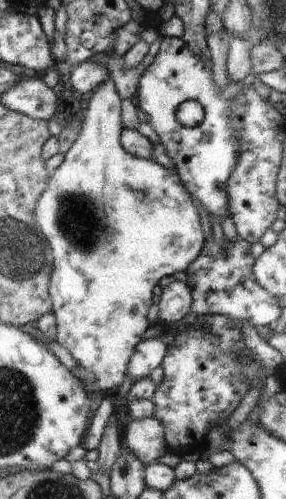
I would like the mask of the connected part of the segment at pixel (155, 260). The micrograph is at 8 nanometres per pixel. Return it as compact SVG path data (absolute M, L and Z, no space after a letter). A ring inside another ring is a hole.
M108 78L104 83L97 85L93 93L86 98L86 115L82 129L78 138L74 141L72 147L65 154L62 164L51 172L50 187L46 187L46 195L42 195L42 199L38 199L38 207L36 209L37 223L41 227L41 231L49 241L49 246L53 251L53 266L51 269L49 294L52 300L52 312L56 320L56 337L55 341L60 343L78 365L82 365L86 371L90 372L90 376L94 377L98 390L108 391L108 389L117 389L122 385L127 375L128 362L134 353L134 348L144 338L143 335L152 324L148 320L148 310L152 305L156 296L152 293L152 289L158 285L160 279L174 275L178 271L186 271L192 264L192 261L202 253L206 238L204 231L200 226L200 215L198 209L194 205L190 193L184 187L179 175L175 170L171 170L162 165L158 165L154 160L140 159L134 157L130 151L122 147L120 134L123 130L121 118L121 97L116 93L116 86L112 78Z

